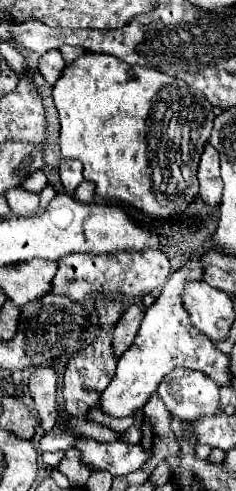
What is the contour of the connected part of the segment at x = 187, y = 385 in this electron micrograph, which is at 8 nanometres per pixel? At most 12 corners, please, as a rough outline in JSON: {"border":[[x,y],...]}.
{"border":[[175,369],[157,393],[191,421],[219,409],[219,385]]}

